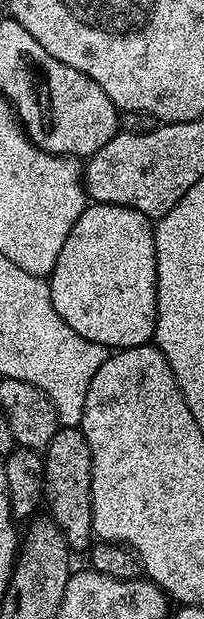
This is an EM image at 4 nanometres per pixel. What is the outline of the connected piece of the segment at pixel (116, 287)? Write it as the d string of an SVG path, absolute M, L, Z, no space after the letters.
M90 203L79 214L79 222L71 226L63 250L47 279L51 302L59 310L59 318L83 338L99 342L104 348L120 350L148 344L157 325L157 278L154 221L139 210L118 204Z

